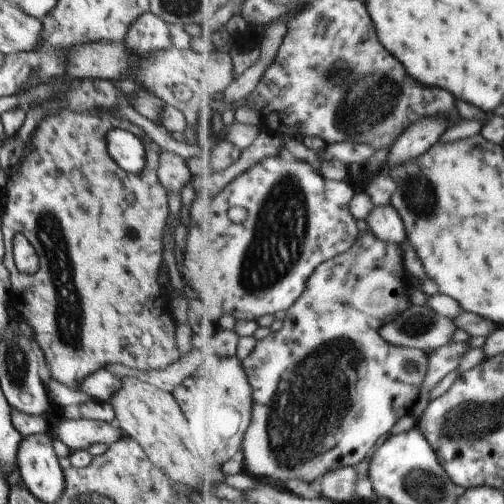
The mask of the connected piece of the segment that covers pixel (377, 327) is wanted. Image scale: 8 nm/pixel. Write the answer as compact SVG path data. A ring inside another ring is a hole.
M371 228L361 232L357 243L348 252L326 261L318 268L305 293L288 311L283 328L280 331L271 332L265 339L259 341L253 352L243 360L249 372L250 382L253 384L254 406L253 421L244 438L243 450L237 465L245 465L248 471L260 478L274 478L283 483L298 478L298 480L306 481L315 487L317 480L330 471L360 466L370 456L370 452L376 448L378 440L386 434L391 434L390 432L398 424L398 420L402 420L404 416L412 416L412 411L421 396L421 390L430 370L431 358L425 350L391 344L381 333L390 320L396 321L401 314L414 306L410 288L415 285L408 282L407 272L404 249L398 243L391 243L380 238ZM410 362L417 362L417 372L412 373L408 370Z

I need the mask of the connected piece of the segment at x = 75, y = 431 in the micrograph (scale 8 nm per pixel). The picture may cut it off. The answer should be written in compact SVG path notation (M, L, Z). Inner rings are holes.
M63 417L58 423L55 438L64 442L70 453L87 449L94 443L110 446L126 437L123 430L120 427L115 427L112 423L82 418L73 420Z

